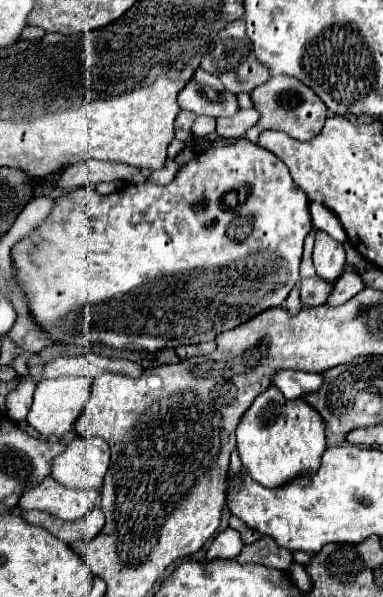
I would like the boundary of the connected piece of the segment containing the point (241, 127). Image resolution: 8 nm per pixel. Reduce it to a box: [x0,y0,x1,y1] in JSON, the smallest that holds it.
[216,109,258,137]

